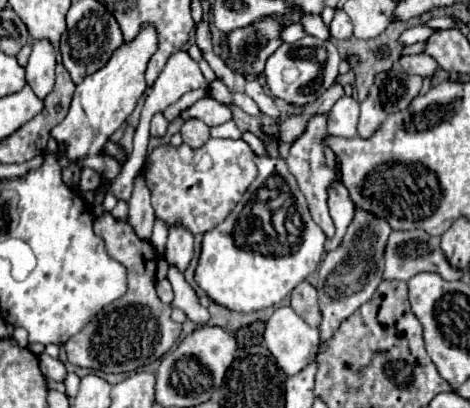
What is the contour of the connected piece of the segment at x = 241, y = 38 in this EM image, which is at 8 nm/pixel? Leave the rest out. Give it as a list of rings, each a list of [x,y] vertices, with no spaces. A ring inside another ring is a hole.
[[[266,18],[252,28],[230,32],[226,36],[230,44],[228,66],[240,70],[244,76],[262,74],[266,58],[282,44],[280,32],[282,28],[266,28]]]

